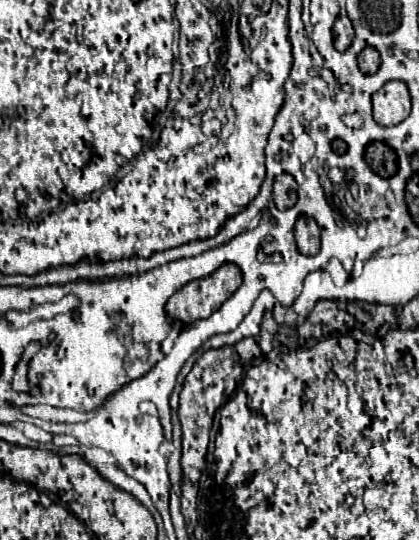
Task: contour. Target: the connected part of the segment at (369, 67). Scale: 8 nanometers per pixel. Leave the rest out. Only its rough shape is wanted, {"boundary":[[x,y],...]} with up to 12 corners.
{"boundary":[[373,46],[359,52],[363,74],[375,74],[381,60]]}

